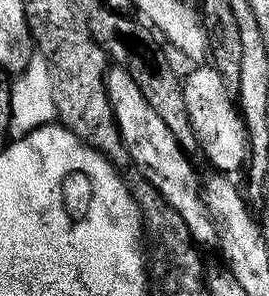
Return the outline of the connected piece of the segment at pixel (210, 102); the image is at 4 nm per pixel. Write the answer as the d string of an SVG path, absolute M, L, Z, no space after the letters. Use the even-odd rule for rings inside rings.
M193 66L189 77L184 77L185 97L187 98L187 112L191 118L191 126L197 135L200 151L214 164L214 169L220 173L233 174L236 168L244 169L249 159L249 135L245 132L245 123L241 120L241 113L234 97L227 92L223 80L212 66Z

